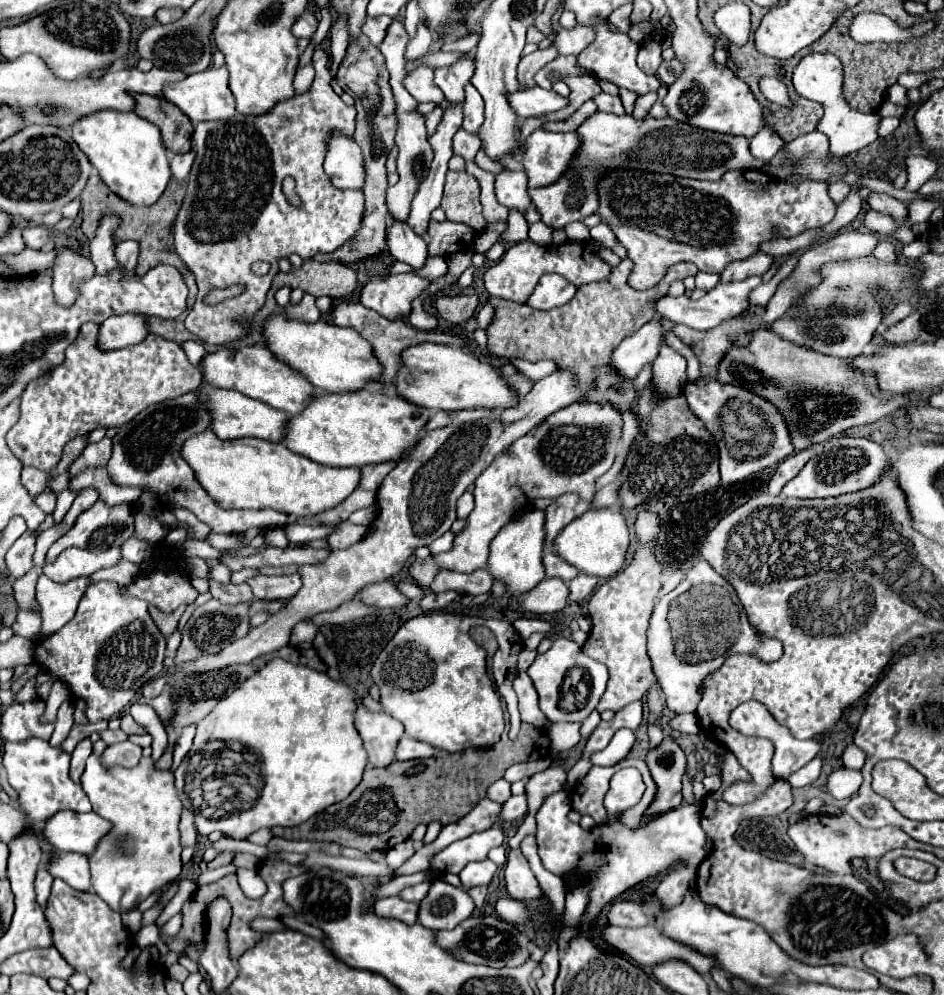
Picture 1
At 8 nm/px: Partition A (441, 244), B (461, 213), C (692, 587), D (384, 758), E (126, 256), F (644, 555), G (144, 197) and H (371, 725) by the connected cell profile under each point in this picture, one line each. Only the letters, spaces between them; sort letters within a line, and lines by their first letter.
A
B
C
D H
E
F
G

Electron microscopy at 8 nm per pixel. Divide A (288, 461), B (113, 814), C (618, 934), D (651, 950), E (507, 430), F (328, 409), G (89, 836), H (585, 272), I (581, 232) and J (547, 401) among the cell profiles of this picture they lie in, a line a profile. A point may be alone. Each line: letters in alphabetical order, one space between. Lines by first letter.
A
B
C D
E J
F
G
H
I

